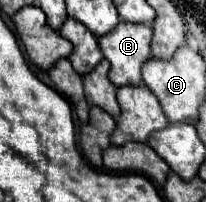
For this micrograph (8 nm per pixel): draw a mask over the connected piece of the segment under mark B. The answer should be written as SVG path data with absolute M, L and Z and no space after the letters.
M119 22L115 30L97 38L103 56L109 60L109 78L119 86L139 86L141 66L151 58L151 36L149 26Z

